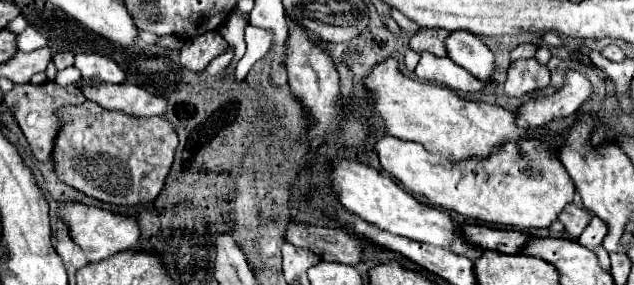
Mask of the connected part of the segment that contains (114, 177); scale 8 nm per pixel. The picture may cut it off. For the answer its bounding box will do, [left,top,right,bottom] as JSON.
[51,101,177,205]

